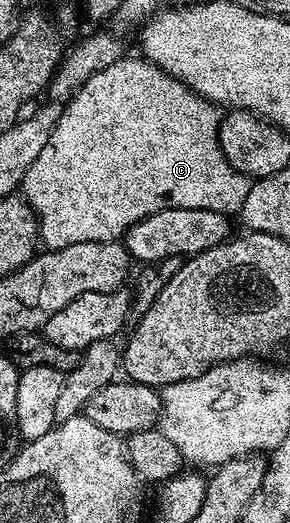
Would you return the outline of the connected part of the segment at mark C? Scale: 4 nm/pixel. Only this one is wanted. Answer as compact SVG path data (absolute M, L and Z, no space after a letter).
M123 56L116 64L96 72L87 82L83 82L70 101L62 108L62 114L54 125L54 131L48 136L48 144L40 151L40 156L32 160L32 168L24 176L20 187L21 197L25 198L34 209L34 217L38 220L38 237L41 245L47 250L59 250L68 248L68 244L84 244L85 242L113 242L125 235L126 229L148 216L152 212L160 212L164 208L208 208L221 214L229 211L229 206L238 208L242 201L248 196L251 179L242 174L224 156L218 139L218 124L220 121L220 110L215 103L209 102L207 98L201 98L195 90L191 90L186 83L173 78L168 72L161 70L155 62L145 57L129 58Z

